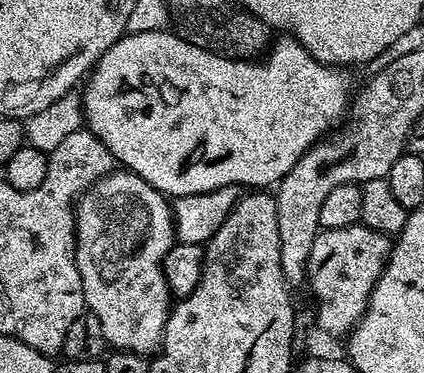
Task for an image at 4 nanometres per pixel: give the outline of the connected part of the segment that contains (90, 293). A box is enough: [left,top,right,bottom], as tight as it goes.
[74,169,175,357]

